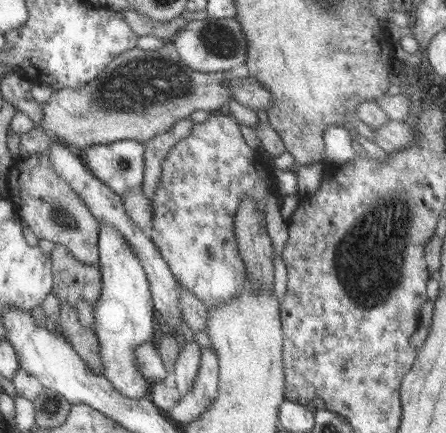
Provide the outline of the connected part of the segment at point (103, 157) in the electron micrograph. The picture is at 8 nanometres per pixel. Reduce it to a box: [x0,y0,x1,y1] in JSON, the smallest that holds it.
[80,140,144,196]

